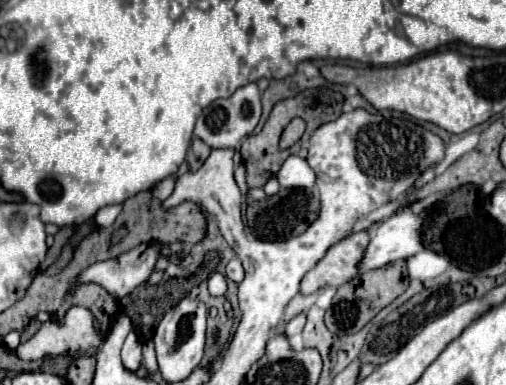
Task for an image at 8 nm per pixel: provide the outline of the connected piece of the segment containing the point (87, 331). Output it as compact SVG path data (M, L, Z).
M74 305L74 307L70 307L70 309L66 311L62 323L56 321L56 319L48 319L46 323L42 323L42 327L36 331L36 335L34 335L30 341L18 345L16 355L18 355L20 359L28 359L28 361L32 361L32 359L42 359L42 357L54 355L54 353L68 355L68 357L76 359L76 357L80 357L80 355L92 355L92 353L100 347L100 343L102 343L102 335L100 335L100 331L96 329L96 319L94 319L92 311Z

